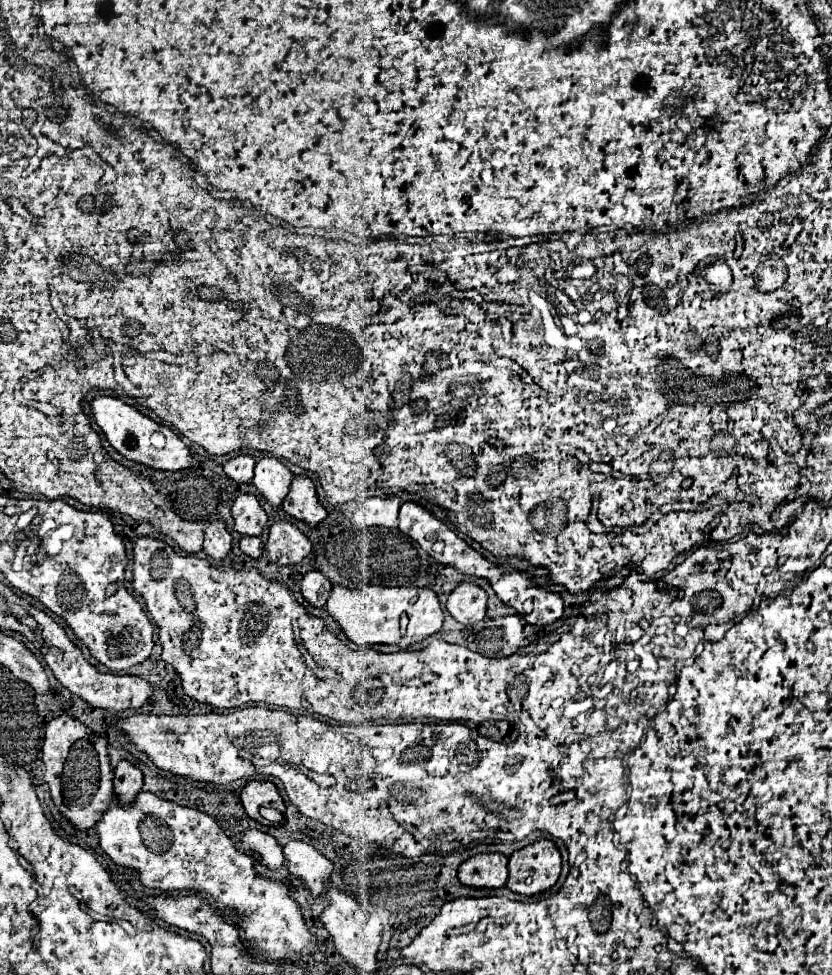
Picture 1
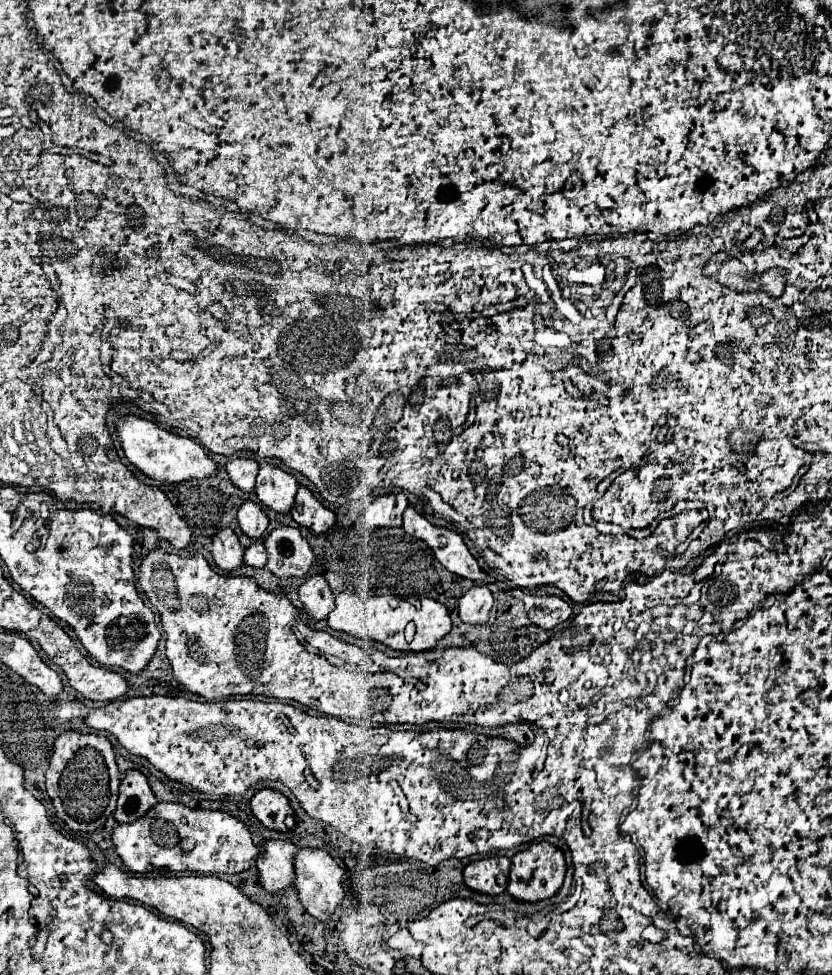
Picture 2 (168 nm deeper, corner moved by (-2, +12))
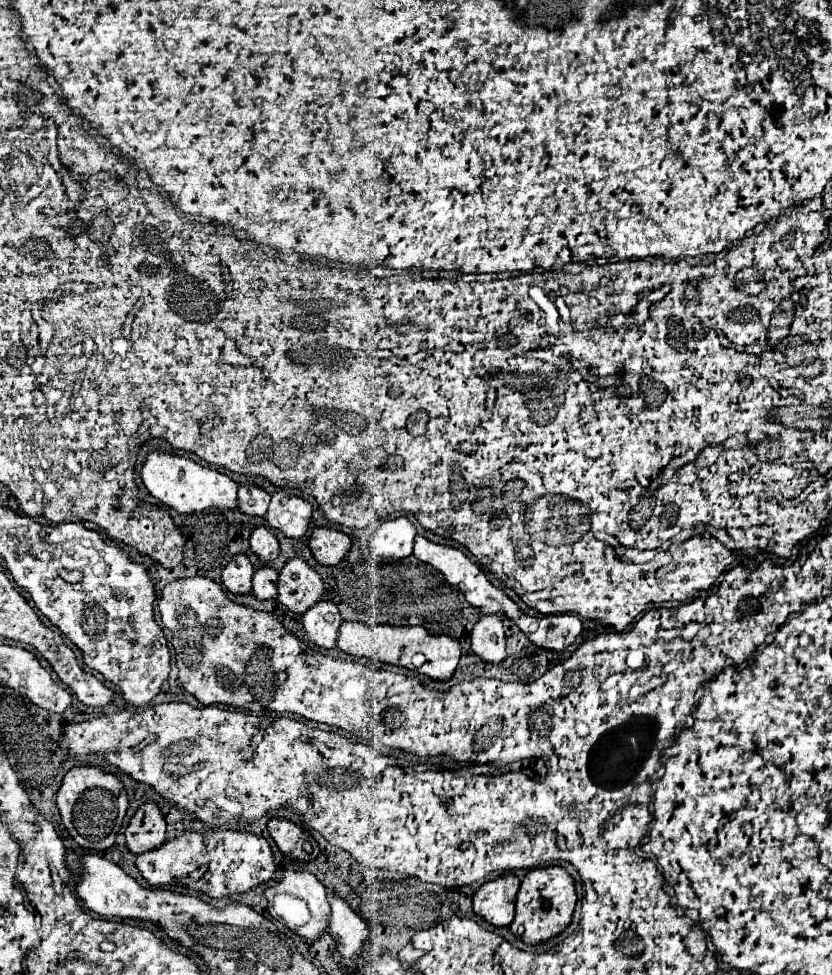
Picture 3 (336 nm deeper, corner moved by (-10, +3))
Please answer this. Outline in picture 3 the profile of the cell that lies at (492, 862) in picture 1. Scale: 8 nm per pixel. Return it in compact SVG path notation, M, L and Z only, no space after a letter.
M513 873L483 883L473 895L473 911L495 927L509 925L515 915L515 895L519 891L519 883L519 877Z

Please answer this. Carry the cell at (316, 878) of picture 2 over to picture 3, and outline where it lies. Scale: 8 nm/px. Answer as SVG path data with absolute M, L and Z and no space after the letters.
M327 889L327 901L331 905L331 913L327 917L329 933L343 957L355 957L361 951L369 929L363 919L351 909L351 905L333 889Z

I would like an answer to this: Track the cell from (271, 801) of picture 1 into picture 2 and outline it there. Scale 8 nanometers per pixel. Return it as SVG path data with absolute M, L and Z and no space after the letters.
M259 790L251 800L251 810L255 818L269 830L285 832L285 818L293 814L289 800L275 790Z

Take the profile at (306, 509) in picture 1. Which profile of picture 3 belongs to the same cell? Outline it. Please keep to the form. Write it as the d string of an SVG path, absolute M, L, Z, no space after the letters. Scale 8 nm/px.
M313 527L309 537L309 547L313 557L321 565L337 565L349 551L351 539L349 535L329 529L329 527Z

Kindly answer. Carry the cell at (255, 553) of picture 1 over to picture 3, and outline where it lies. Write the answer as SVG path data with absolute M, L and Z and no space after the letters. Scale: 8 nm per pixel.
M263 565L255 571L253 575L253 593L259 599L271 599L277 597L277 589L275 589L275 581L277 581L277 571L271 565Z

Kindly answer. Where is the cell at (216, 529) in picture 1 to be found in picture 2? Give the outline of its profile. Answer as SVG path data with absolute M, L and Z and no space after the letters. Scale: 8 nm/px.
M219 530L219 534L213 538L213 560L225 572L233 572L243 564L243 552L245 548L239 544L233 530Z

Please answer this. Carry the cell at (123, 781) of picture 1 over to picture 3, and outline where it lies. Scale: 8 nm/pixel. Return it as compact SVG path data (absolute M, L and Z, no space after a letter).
M147 801L143 803L135 815L131 817L125 829L125 841L131 853L139 855L143 851L159 847L167 839L165 833L165 817L157 803Z

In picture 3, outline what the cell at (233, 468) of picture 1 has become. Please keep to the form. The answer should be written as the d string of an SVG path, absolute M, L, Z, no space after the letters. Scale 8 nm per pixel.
M245 483L239 485L239 509L245 515L261 515L265 517L267 507L269 507L269 493L255 485L255 483Z

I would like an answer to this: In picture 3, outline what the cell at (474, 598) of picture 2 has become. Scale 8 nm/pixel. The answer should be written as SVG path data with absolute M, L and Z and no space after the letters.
M481 615L471 629L471 649L491 663L499 663L507 657L505 653L505 631L499 615Z

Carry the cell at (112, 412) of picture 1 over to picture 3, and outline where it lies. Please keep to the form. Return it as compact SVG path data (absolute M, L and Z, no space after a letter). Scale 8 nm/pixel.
M157 449L149 451L141 467L141 479L153 497L179 513L195 513L209 507L233 509L237 505L237 483L229 475L203 467L183 455L171 455Z

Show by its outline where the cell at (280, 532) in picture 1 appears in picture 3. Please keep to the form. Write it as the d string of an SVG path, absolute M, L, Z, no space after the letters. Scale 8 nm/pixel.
M299 555L291 557L277 579L277 599L295 613L305 613L323 595L321 575Z

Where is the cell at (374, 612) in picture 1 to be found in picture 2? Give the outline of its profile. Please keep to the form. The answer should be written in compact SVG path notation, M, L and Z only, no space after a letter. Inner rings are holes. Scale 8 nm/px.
M343 592L343 594L337 594L335 604L337 604L335 610L327 618L327 624L333 630L351 634L365 642L375 640L375 642L381 642L381 644L393 648L393 650L403 650L403 652L433 650L437 646L437 642L443 640L451 630L451 620L449 620L447 608L431 598L409 600L409 598L397 598L397 596L385 594L385 596L373 596L373 598L361 600L355 594ZM407 622L415 622L415 626L417 626L417 634L411 644L407 644L403 638L403 630L405 630Z

